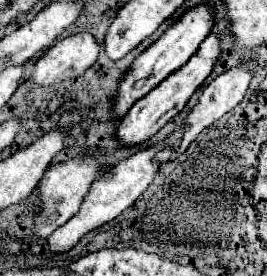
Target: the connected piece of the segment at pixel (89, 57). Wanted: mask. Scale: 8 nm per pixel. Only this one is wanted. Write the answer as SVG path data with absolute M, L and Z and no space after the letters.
M87 31L69 35L49 47L39 61L31 81L37 85L57 85L61 81L83 75L95 61L101 51L101 43Z

